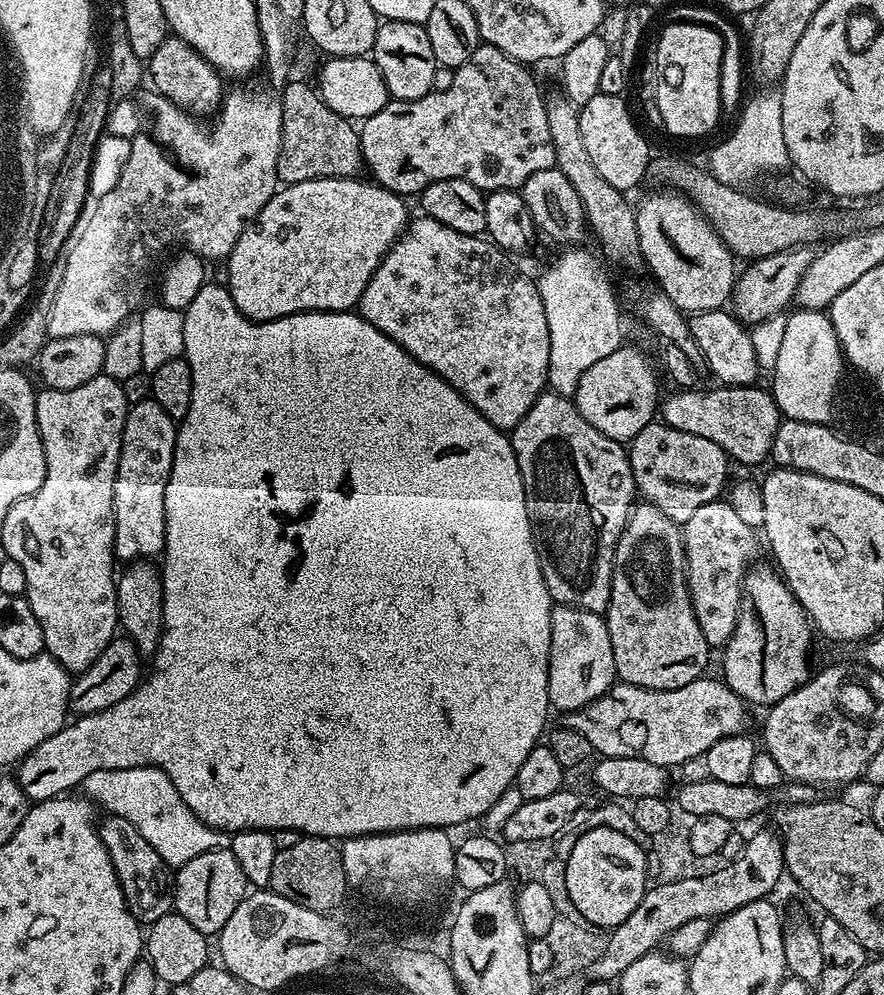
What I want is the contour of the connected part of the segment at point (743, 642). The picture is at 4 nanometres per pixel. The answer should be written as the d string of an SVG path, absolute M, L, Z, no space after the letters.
M749 567L744 576L741 607L734 634L722 655L721 677L745 703L772 707L810 678L810 646L814 632L805 610L775 567Z

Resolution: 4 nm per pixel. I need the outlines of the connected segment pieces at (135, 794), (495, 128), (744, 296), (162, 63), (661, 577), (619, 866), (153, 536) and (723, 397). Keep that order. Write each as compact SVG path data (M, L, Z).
M160 768L98 770L84 781L82 791L105 813L126 818L126 822L130 822L130 826L134 826L134 830L138 830L138 834L158 850L158 858L173 869L190 862L190 858L198 858L198 854L229 847L229 833L206 826L206 822L197 818L194 810L182 802L182 794L174 790L174 782L170 782Z
M481 43L480 47L474 50L472 57L461 68L456 69L454 82L446 90L441 92L430 91L417 100L389 99L385 108L378 110L378 114L374 114L369 120L363 121L359 125L358 131L360 134L363 167L367 171L372 171L371 179L375 183L381 184L382 187L388 188L391 192L396 192L399 196L405 198L415 197L423 188L430 186L430 182L442 182L442 178L462 178L466 182L478 186L481 192L485 194L497 192L498 190L523 189L526 178L530 178L530 174L538 174L538 170L556 167L554 146L550 142L550 126L546 123L546 106L544 105L546 96L545 93L540 93L540 88L536 85L535 78L528 72L531 71L525 65L518 63L518 61L506 54L502 54L502 50L498 50L489 44Z
M801 246L762 256L749 263L752 265L737 275L736 286L732 289L730 308L736 319L745 326L755 326L771 316L781 315L785 311L783 308L793 303L798 282L802 280L802 274L806 274L813 257L811 247Z
M169 34L146 60L146 76L152 79L151 87L170 102L174 102L183 112L193 117L211 117L221 107L226 88L220 85L222 76L214 65L206 60L192 45L182 38Z
M637 503L618 538L606 619L616 674L623 683L661 692L686 686L705 675L710 649L706 638L702 638L702 630L698 630L698 618L694 618L694 606L690 602L684 534L681 525L666 518L653 504Z
M610 828L588 830L575 843L566 865L566 889L584 924L601 930L617 928L634 914L634 906L642 902L650 879L646 852L636 843Z
M149 398L129 407L114 478L114 546L117 561L144 562L159 557L164 551L166 482L174 462L177 427L177 421L172 420L156 400Z
M716 386L713 392L700 392L699 387L676 390L673 396L663 397L658 416L674 430L710 438L735 463L760 464L771 457L774 434L782 419L771 391L760 387Z

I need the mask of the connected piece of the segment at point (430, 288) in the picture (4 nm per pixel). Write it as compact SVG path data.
M421 215L419 219L413 219L409 223L404 230L404 235L385 254L378 270L374 270L360 299L359 315L363 316L366 322L370 322L370 326L378 326L378 330L382 330L382 334L386 334L394 342L398 342L398 346L405 348L418 362L422 362L427 368L437 372L446 382L450 382L450 386L454 386L454 390L458 390L458 394L462 394L462 398L466 398L466 402L470 402L470 406L477 408L495 428L505 430L516 428L518 422L522 422L522 418L526 418L530 406L539 398L541 392L545 391L548 382L550 326L546 326L546 310L542 306L537 281L533 277L531 280L530 277L523 276L508 261L511 259L506 255L504 249L483 235L458 234L458 230L450 230L450 226L442 226L442 222L434 222L434 218L429 216Z

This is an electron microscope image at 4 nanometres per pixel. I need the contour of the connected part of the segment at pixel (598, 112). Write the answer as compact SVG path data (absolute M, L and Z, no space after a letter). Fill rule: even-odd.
M603 94L590 98L579 109L580 125L582 126L582 139L586 145L586 151L590 153L590 162L598 169L598 174L610 182L620 192L631 193L631 188L636 188L647 177L650 172L650 155L648 156L648 140L640 133L640 128L636 125L636 120L632 117L632 112L623 104L620 96L605 96Z

